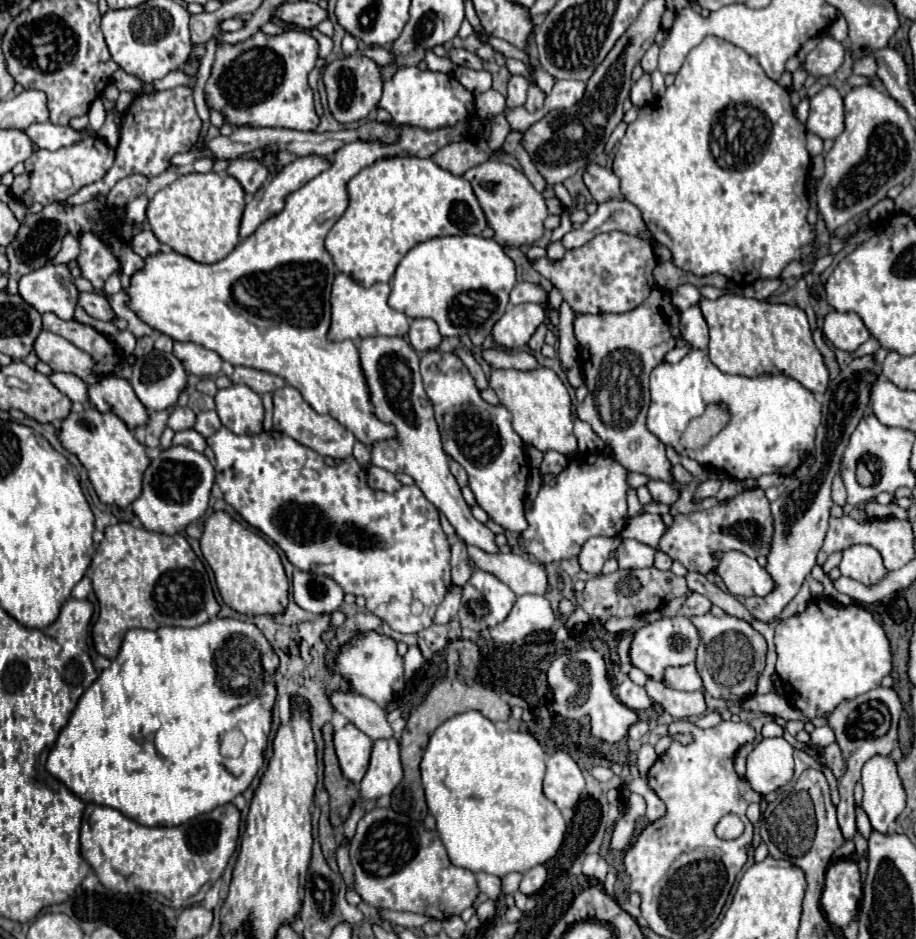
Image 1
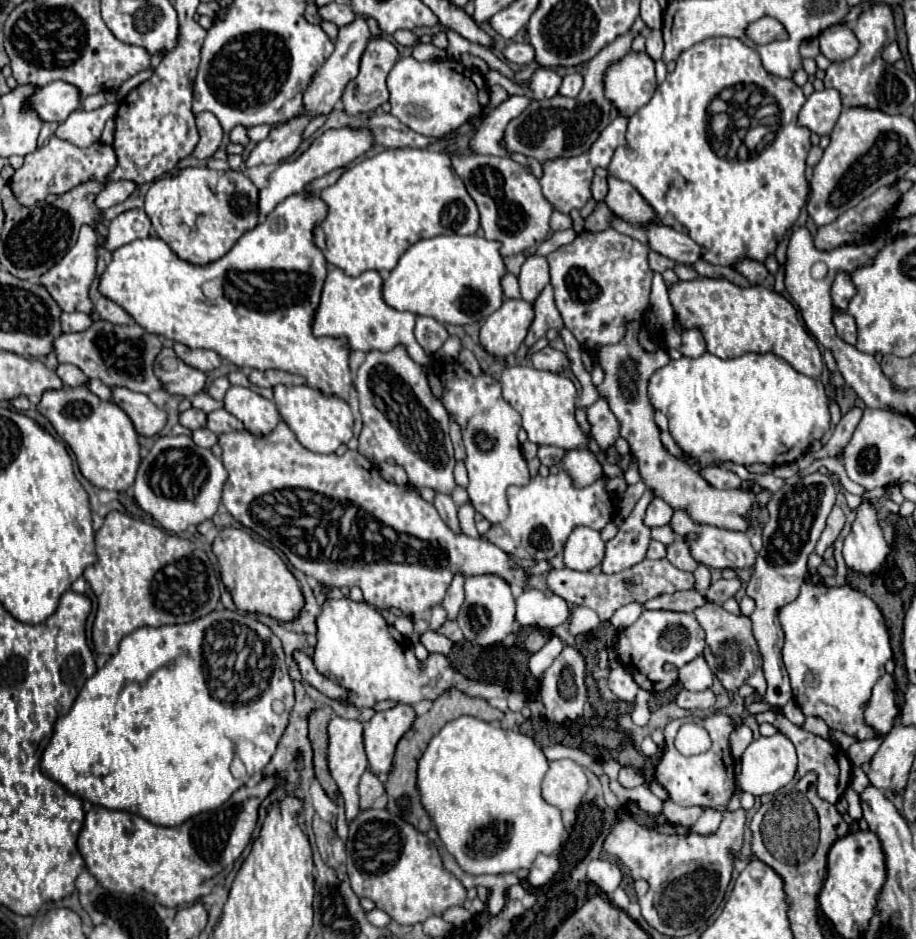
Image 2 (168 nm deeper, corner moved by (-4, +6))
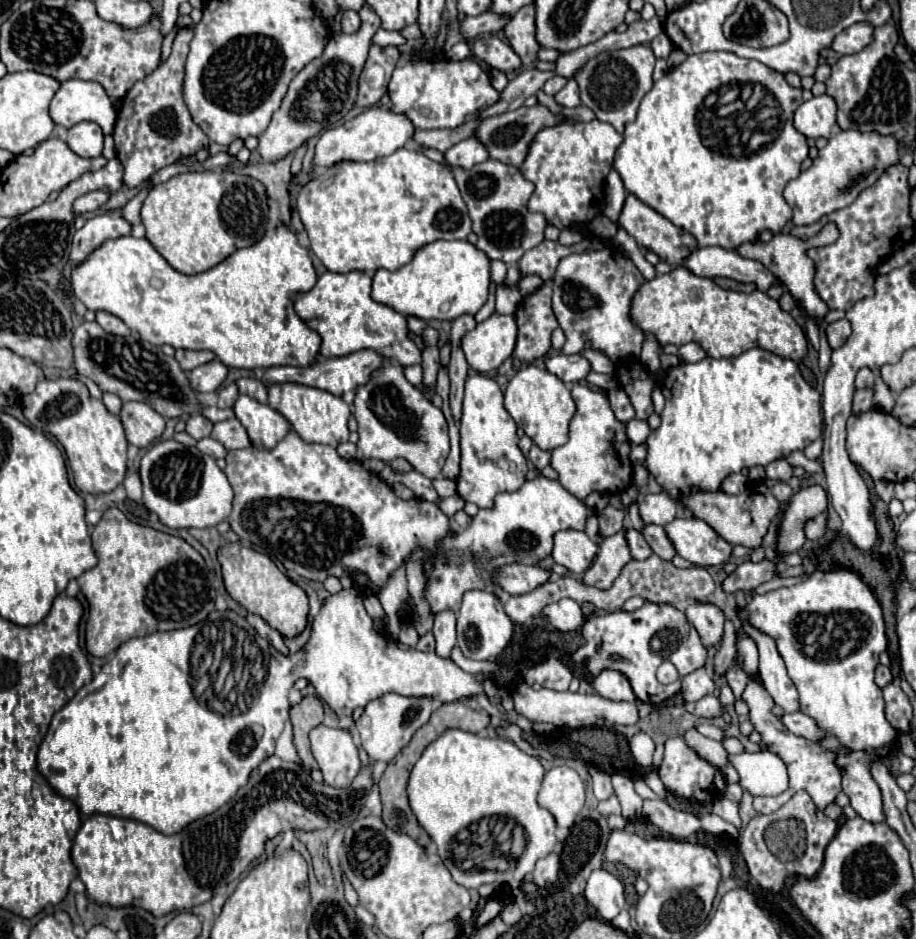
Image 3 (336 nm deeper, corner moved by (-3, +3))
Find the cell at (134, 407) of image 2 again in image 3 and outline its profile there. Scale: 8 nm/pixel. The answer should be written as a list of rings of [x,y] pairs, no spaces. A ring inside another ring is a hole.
[[[127,401],[121,407],[121,421],[131,445],[149,447],[165,431],[165,419],[143,401]]]

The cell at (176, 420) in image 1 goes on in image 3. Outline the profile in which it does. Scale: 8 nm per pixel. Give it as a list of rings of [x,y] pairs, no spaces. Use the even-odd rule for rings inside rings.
[[[195,413],[187,419],[187,433],[195,439],[203,439],[203,437],[209,437],[211,435],[211,429],[213,429],[213,423],[207,421],[201,413]]]

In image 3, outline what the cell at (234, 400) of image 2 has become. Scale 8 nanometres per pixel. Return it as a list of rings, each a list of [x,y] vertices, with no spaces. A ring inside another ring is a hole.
[[[239,395],[233,411],[241,425],[247,429],[253,447],[257,449],[273,449],[291,429],[289,421],[281,413],[269,405],[261,405],[247,395]]]

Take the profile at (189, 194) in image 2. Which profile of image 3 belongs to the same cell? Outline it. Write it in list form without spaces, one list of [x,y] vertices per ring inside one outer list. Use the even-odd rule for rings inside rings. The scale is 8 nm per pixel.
[[[197,171],[197,173],[181,173],[171,177],[165,183],[155,185],[147,199],[143,201],[141,219],[147,229],[147,239],[151,245],[163,255],[163,259],[177,271],[195,275],[203,273],[217,263],[221,263],[225,257],[229,257],[235,249],[253,245],[263,237],[265,225],[267,225],[267,193],[265,187],[249,177],[235,175],[231,171],[227,173],[215,173],[215,171]]]

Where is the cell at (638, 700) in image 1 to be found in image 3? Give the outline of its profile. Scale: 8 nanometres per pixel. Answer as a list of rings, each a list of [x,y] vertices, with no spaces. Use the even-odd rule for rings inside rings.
[[[611,669],[601,671],[593,679],[593,687],[601,697],[611,699],[611,701],[635,701],[637,699],[627,677],[623,677],[623,673],[619,671],[611,671]]]

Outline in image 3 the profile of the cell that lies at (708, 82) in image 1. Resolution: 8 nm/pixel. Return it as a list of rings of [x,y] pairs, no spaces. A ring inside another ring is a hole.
[[[709,51],[687,57],[679,67],[671,69],[663,79],[655,81],[653,89],[643,97],[637,119],[625,127],[623,145],[615,153],[613,169],[621,175],[625,189],[639,197],[645,205],[667,217],[673,225],[689,231],[699,247],[719,245],[723,249],[737,249],[743,243],[755,243],[763,231],[777,235],[793,217],[791,207],[783,199],[783,189],[791,179],[799,177],[801,161],[807,157],[807,137],[793,127],[793,113],[803,103],[801,89],[793,89],[783,75],[767,69],[755,59],[743,59],[729,51]],[[729,83],[759,83],[777,101],[771,115],[755,113],[759,123],[759,143],[745,143],[745,131],[733,139],[705,141],[697,127],[697,109],[703,99]]]

